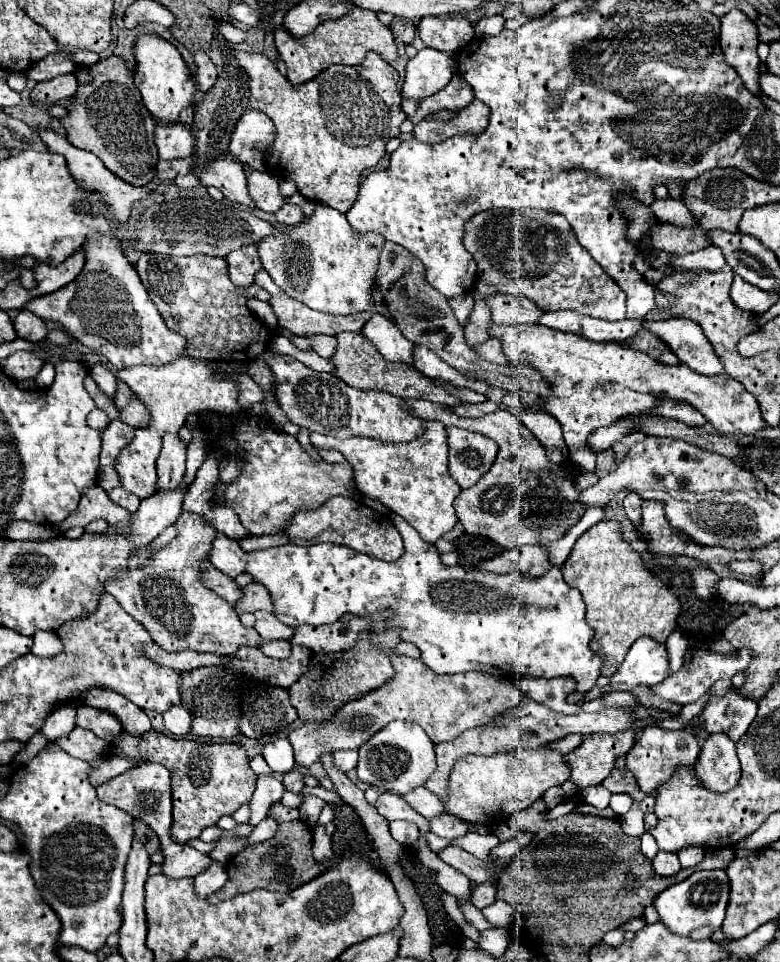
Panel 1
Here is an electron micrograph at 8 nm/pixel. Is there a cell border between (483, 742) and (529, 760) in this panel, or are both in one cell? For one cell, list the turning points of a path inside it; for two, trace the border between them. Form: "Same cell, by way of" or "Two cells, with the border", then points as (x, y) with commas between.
Two cells, with the border (448, 784), (453, 765), (461, 757), (472, 754), (491, 756), (497, 753), (515, 752), (519, 749), (533, 750), (540, 749), (548, 744), (553, 745)

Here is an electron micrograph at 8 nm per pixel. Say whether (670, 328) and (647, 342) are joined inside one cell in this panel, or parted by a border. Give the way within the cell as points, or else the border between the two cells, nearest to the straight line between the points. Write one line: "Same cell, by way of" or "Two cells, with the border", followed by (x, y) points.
Two cells, with the border (642, 328), (648, 329), (651, 333), (655, 333), (657, 337), (660, 337), (660, 340), (663, 340), (671, 348), (671, 351), (680, 359), (680, 362)

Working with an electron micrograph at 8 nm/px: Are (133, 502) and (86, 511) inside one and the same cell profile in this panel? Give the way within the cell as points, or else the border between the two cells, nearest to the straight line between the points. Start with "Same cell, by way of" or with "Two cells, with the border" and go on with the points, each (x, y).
Two cells, with the border (107, 492), (109, 499), (111, 499), (111, 501), (113, 501), (115, 505), (123, 507), (123, 509), (130, 511), (132, 514)

